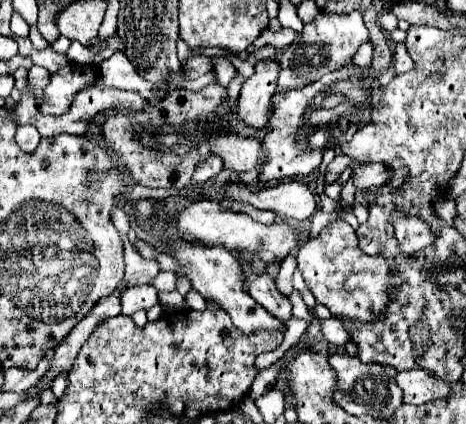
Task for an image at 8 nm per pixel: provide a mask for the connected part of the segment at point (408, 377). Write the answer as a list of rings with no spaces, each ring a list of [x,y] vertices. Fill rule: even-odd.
[[[412,369],[412,371],[398,373],[396,381],[404,393],[404,403],[412,403],[412,405],[422,405],[432,399],[448,397],[450,393],[448,381],[440,381],[438,377],[424,373],[424,369]]]

